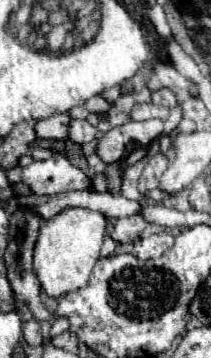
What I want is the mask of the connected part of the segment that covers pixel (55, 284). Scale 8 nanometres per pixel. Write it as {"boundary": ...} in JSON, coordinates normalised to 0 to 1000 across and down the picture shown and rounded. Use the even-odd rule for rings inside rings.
{"boundary":[[[393,578],[308,584],[280,601],[194,623],[156,740],[194,785],[194,802],[232,830],[280,830],[412,796],[422,768],[469,723],[469,701],[498,668],[498,640],[507,640],[507,606],[469,589],[431,589]]]}

